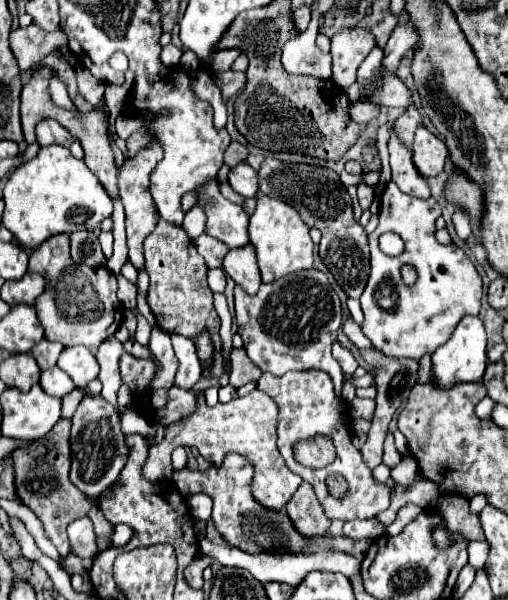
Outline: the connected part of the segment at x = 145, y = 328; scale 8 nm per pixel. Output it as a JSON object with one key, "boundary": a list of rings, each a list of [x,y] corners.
{"boundary":[[[135,310],[135,316],[137,319],[137,328],[134,334],[135,341],[141,345],[148,345],[152,327],[137,310]]]}

